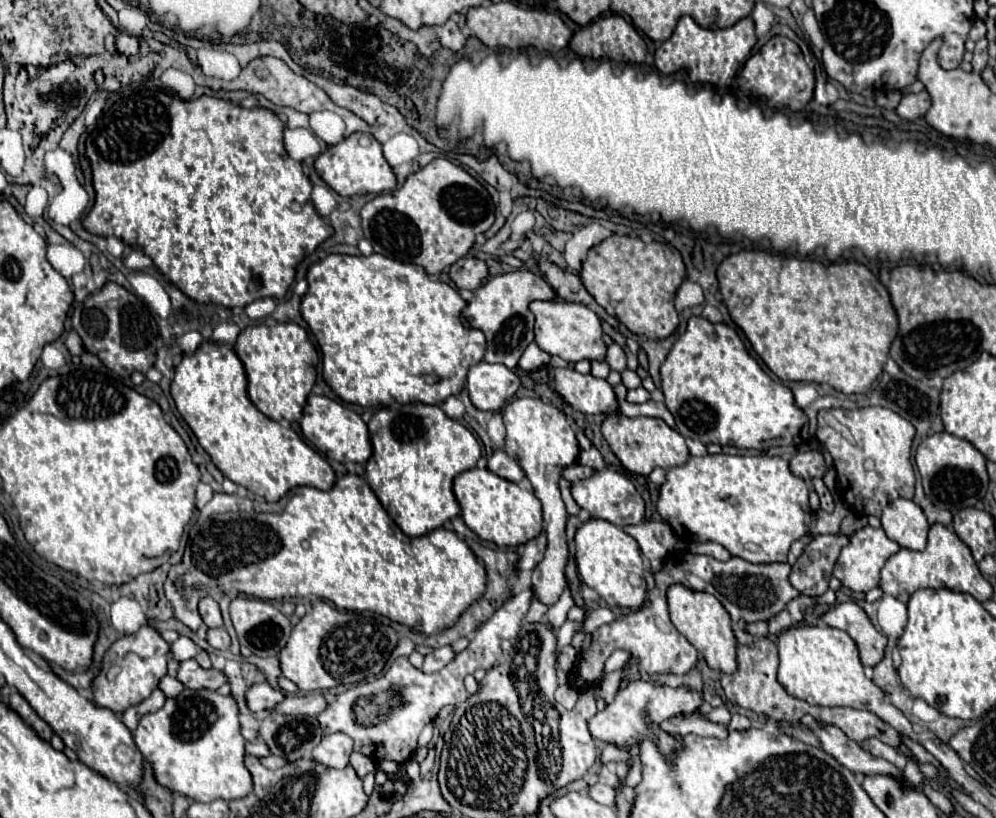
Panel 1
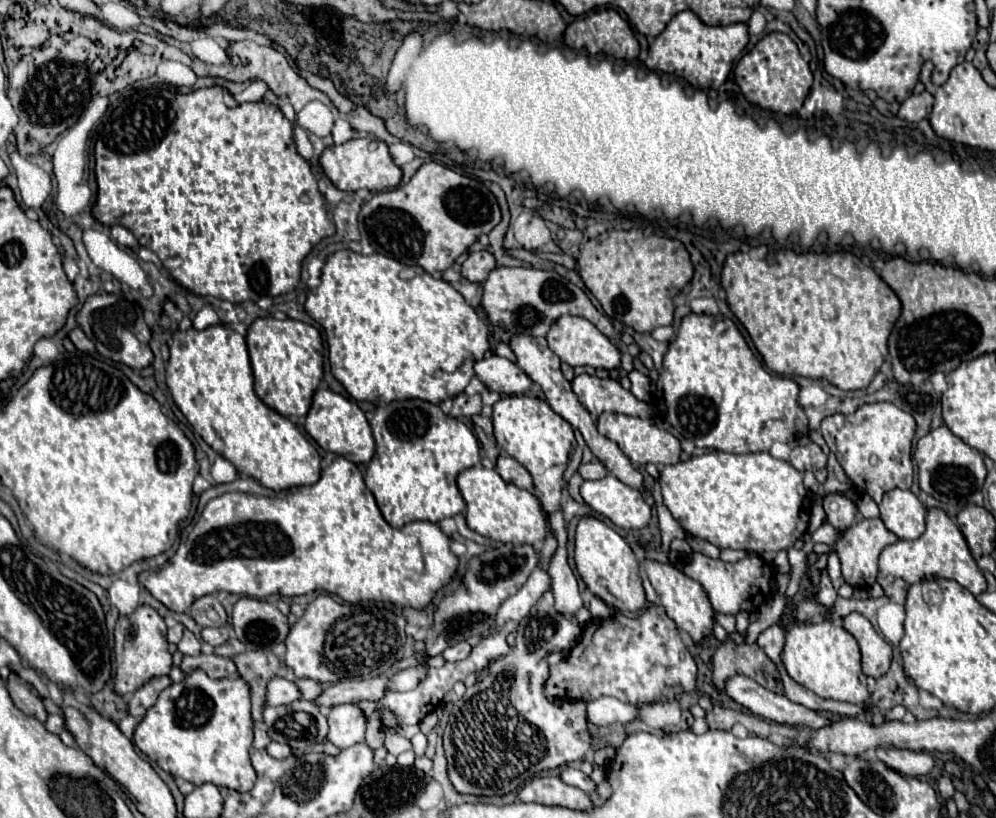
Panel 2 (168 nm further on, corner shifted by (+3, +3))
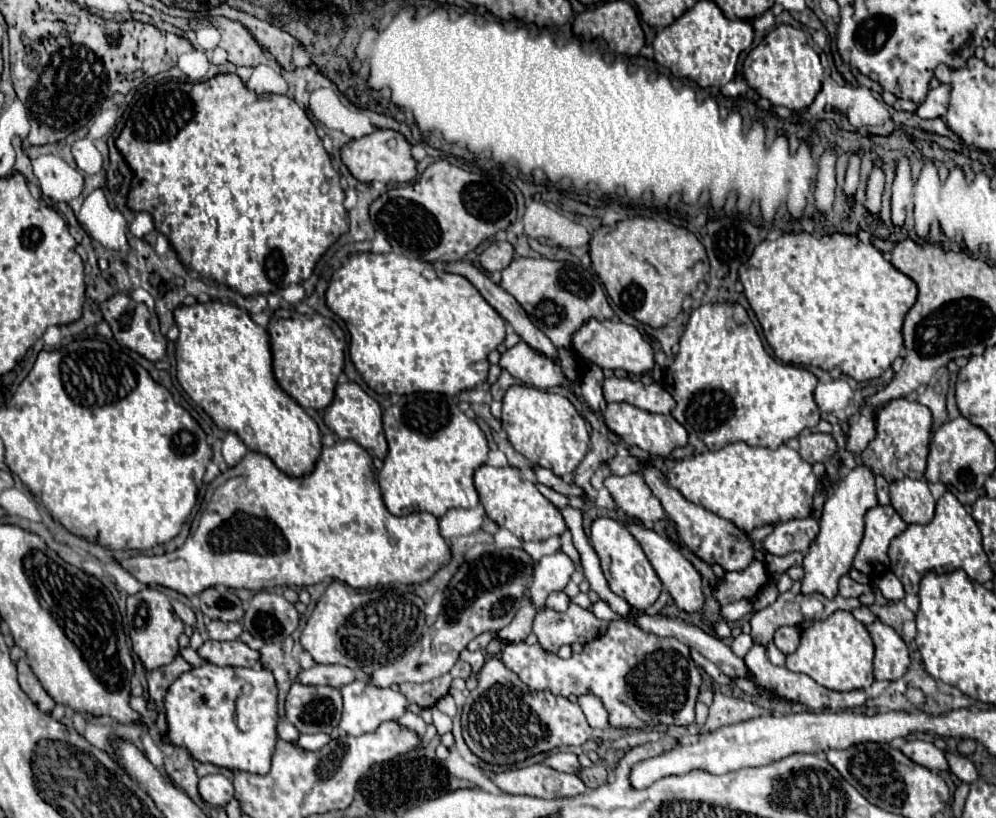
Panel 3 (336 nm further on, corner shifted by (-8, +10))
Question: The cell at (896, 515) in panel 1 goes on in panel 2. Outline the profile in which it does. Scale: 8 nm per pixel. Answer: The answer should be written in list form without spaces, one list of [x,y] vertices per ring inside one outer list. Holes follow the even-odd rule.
[[[890,490],[880,502],[880,514],[886,528],[902,540],[916,540],[924,532],[926,508],[910,490]]]

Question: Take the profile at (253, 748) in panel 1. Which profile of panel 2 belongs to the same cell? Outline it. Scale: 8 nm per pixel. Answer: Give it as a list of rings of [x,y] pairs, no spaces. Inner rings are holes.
[[[270,742],[266,746],[266,750],[270,752],[270,756],[274,756],[278,760],[284,760],[284,758],[288,758],[292,754],[292,748],[288,744],[280,744],[280,742]]]

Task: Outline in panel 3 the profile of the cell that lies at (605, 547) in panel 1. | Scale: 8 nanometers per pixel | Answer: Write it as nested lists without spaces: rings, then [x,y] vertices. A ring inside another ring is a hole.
[[[611,517],[595,519],[591,525],[591,545],[601,559],[601,569],[605,573],[605,579],[613,593],[623,597],[631,607],[637,607],[637,609],[647,609],[655,603],[663,585],[661,585],[655,569],[651,567],[649,559],[645,557],[641,545],[627,531],[625,525],[621,525],[619,521],[615,521]]]

